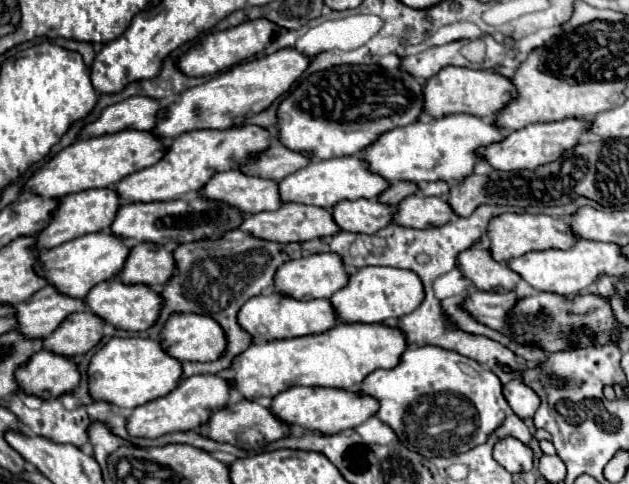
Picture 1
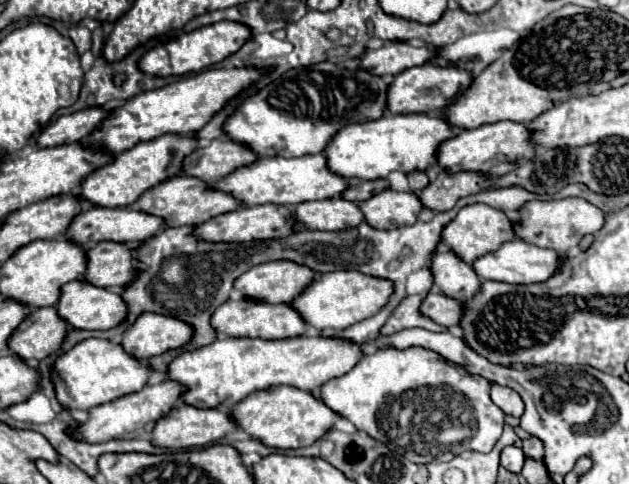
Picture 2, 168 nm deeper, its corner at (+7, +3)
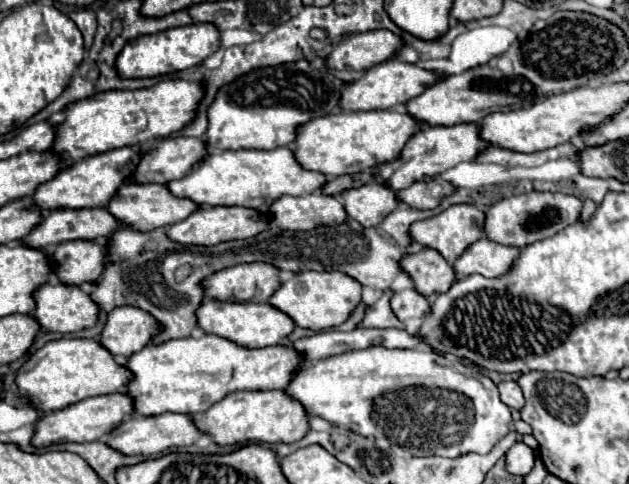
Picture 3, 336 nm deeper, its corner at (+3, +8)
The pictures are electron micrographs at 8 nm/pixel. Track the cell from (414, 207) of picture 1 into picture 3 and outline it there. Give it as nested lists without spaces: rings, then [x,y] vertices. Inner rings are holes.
[[[369,182],[361,188],[341,192],[339,200],[343,202],[347,216],[357,220],[365,228],[379,224],[397,206],[395,192],[377,182]]]

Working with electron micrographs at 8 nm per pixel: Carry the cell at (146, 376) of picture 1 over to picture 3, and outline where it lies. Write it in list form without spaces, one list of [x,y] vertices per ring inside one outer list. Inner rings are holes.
[[[51,340],[39,350],[35,350],[27,362],[17,370],[15,388],[21,396],[29,398],[29,404],[39,412],[51,412],[57,408],[67,408],[77,400],[85,400],[89,396],[113,394],[125,390],[125,384],[133,378],[133,374],[117,364],[113,356],[97,342],[97,340]]]

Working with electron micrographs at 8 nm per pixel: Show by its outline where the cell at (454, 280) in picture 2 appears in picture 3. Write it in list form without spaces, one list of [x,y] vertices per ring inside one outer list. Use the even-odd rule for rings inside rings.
[[[421,250],[417,254],[407,254],[399,260],[401,270],[411,278],[415,290],[423,296],[443,294],[455,282],[453,266],[437,250]]]

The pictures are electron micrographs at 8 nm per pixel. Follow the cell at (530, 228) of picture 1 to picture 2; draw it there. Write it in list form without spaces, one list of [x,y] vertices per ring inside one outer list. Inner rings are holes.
[[[467,205],[463,207],[457,217],[443,229],[443,243],[449,243],[453,247],[453,253],[457,253],[465,263],[477,261],[477,257],[483,257],[485,253],[495,253],[505,241],[513,241],[513,225],[509,225],[509,217],[493,209],[489,205]]]

